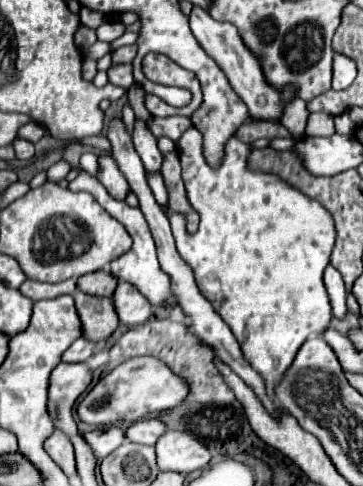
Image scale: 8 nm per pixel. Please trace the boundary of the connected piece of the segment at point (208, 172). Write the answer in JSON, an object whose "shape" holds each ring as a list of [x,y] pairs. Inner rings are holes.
{"shape":[[[188,128],[178,140],[182,180],[190,206],[200,214],[200,228],[196,234],[188,234],[184,230],[184,214],[172,212],[172,234],[178,254],[192,268],[202,296],[230,326],[244,358],[256,372],[260,372],[266,384],[266,392],[274,396],[274,388],[284,378],[302,342],[306,342],[310,334],[324,334],[330,328],[332,308],[326,286],[322,282],[322,274],[330,264],[330,254],[336,244],[336,226],[330,212],[322,204],[308,196],[302,196],[302,192],[278,180],[278,176],[250,172],[246,168],[246,158],[250,154],[248,144],[240,142],[238,138],[230,138],[224,144],[224,162],[218,168],[208,166],[204,160],[202,144],[202,132],[196,128]],[[212,280],[216,280],[220,286],[216,292],[210,290]]]}

